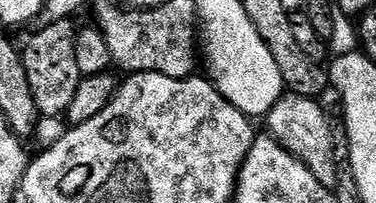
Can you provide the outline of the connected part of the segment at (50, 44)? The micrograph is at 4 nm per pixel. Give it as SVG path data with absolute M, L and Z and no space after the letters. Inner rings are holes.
M70 20L46 23L29 39L21 51L21 60L27 69L27 81L31 81L31 93L35 97L38 112L45 117L61 117L66 114L83 78L79 61L75 61L75 41L78 28Z

